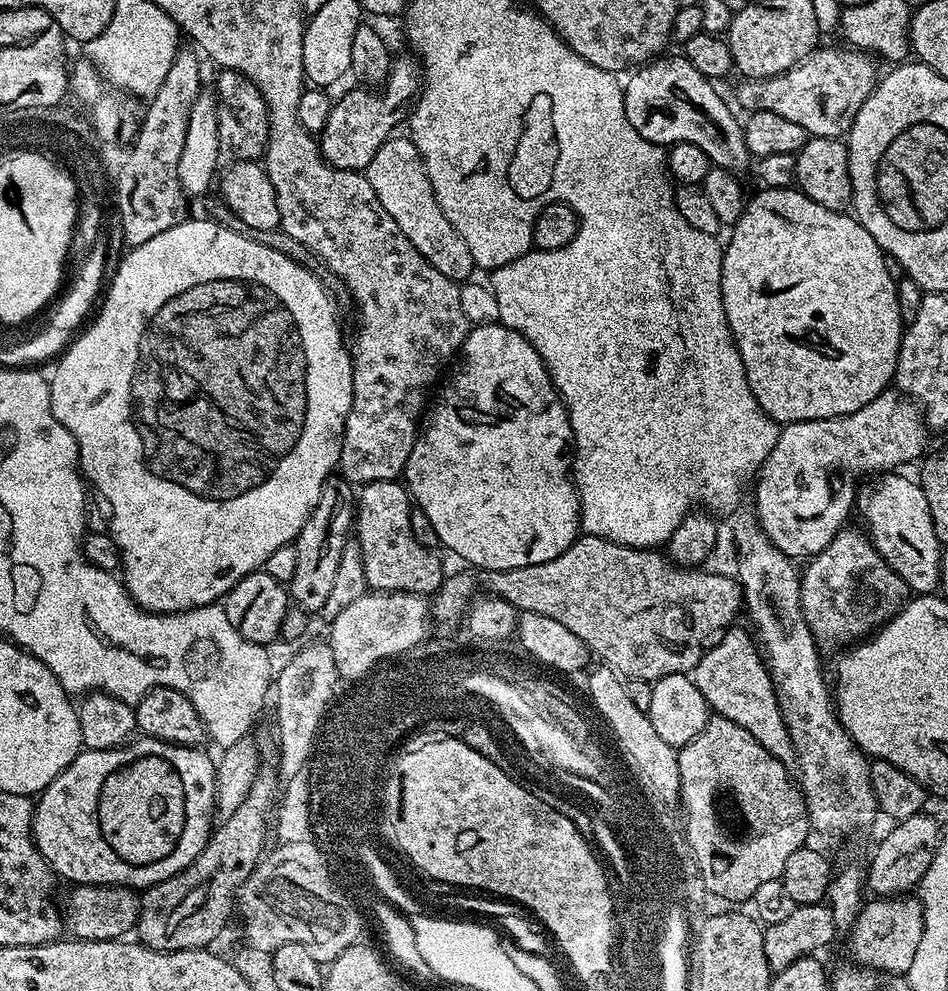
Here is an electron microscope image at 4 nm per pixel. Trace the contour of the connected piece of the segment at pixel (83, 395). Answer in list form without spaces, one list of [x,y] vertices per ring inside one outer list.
[[[189,218],[170,230],[162,230],[162,234],[150,238],[150,242],[142,242],[129,247],[127,251],[124,261],[117,266],[116,273],[112,276],[112,285],[107,285],[108,297],[105,298],[104,305],[100,308],[100,317],[92,325],[88,324],[75,337],[77,340],[65,350],[64,357],[57,362],[56,373],[50,376],[50,406],[54,418],[58,418],[58,422],[62,422],[62,426],[66,426],[66,430],[70,430],[70,434],[74,434],[74,442],[80,451],[78,467],[86,477],[87,483],[91,487],[93,484],[100,491],[98,493],[102,499],[113,507],[110,535],[120,551],[122,583],[132,596],[132,600],[137,606],[148,612],[185,612],[191,608],[223,601],[232,587],[238,582],[242,582],[242,578],[246,578],[251,572],[261,571],[266,558],[270,558],[270,554],[274,554],[274,550],[278,550],[278,546],[286,546],[295,541],[296,535],[300,533],[302,526],[310,518],[310,514],[318,502],[322,486],[328,481],[328,477],[333,475],[334,469],[340,463],[340,443],[344,437],[344,423],[352,405],[352,358],[346,344],[344,348],[343,338],[340,337],[340,328],[336,325],[335,314],[332,313],[333,301],[328,299],[326,290],[319,284],[315,274],[310,269],[296,264],[284,254],[278,253],[277,250],[252,241],[249,235],[243,236],[235,233],[234,230],[224,227],[223,224],[217,223],[212,218],[207,218],[207,220]]]

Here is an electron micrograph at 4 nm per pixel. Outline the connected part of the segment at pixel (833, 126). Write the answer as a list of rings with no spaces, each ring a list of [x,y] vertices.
[[[817,47],[806,59],[777,76],[765,80],[741,79],[736,88],[736,100],[749,113],[779,114],[789,122],[802,126],[813,136],[843,137],[851,128],[862,102],[876,89],[878,71],[863,51],[851,47]]]

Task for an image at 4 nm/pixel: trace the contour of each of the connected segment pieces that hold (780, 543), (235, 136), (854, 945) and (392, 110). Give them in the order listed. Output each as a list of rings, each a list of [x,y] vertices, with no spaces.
[[[885,390],[878,398],[874,398],[874,402],[862,406],[862,410],[854,414],[846,414],[833,420],[799,420],[783,425],[778,434],[778,442],[774,442],[774,450],[770,450],[755,481],[754,511],[756,519],[760,521],[760,529],[787,556],[817,556],[822,549],[830,546],[830,542],[845,527],[844,519],[854,512],[854,505],[858,500],[858,484],[852,479],[855,476],[864,476],[867,472],[888,474],[893,470],[903,469],[900,467],[911,460],[919,461],[925,455],[924,447],[928,444],[928,435],[930,429],[920,405],[896,390]]]
[[[217,71],[214,95],[218,106],[218,154],[221,165],[236,164],[239,160],[259,161],[268,147],[268,107],[254,82],[241,72]]]
[[[915,895],[899,898],[872,898],[861,907],[858,918],[852,923],[848,936],[848,948],[866,968],[879,968],[882,972],[907,974],[918,942],[922,942],[924,905]]]
[[[397,55],[393,59],[388,79],[379,90],[357,86],[333,103],[330,118],[324,129],[318,133],[320,155],[327,164],[333,164],[347,172],[364,172],[370,166],[370,158],[374,158],[374,154],[378,154],[382,145],[395,133],[392,131],[399,124],[401,127],[410,105],[420,95],[422,87],[422,69],[417,57],[407,55]]]

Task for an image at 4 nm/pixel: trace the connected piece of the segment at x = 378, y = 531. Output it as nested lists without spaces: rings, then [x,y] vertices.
[[[394,480],[370,482],[359,489],[354,500],[354,540],[360,546],[362,566],[366,570],[369,589],[377,592],[413,592],[427,594],[440,586],[446,577],[446,569],[440,565],[437,553],[431,548],[423,548],[410,530],[410,514],[413,505],[407,487]]]

